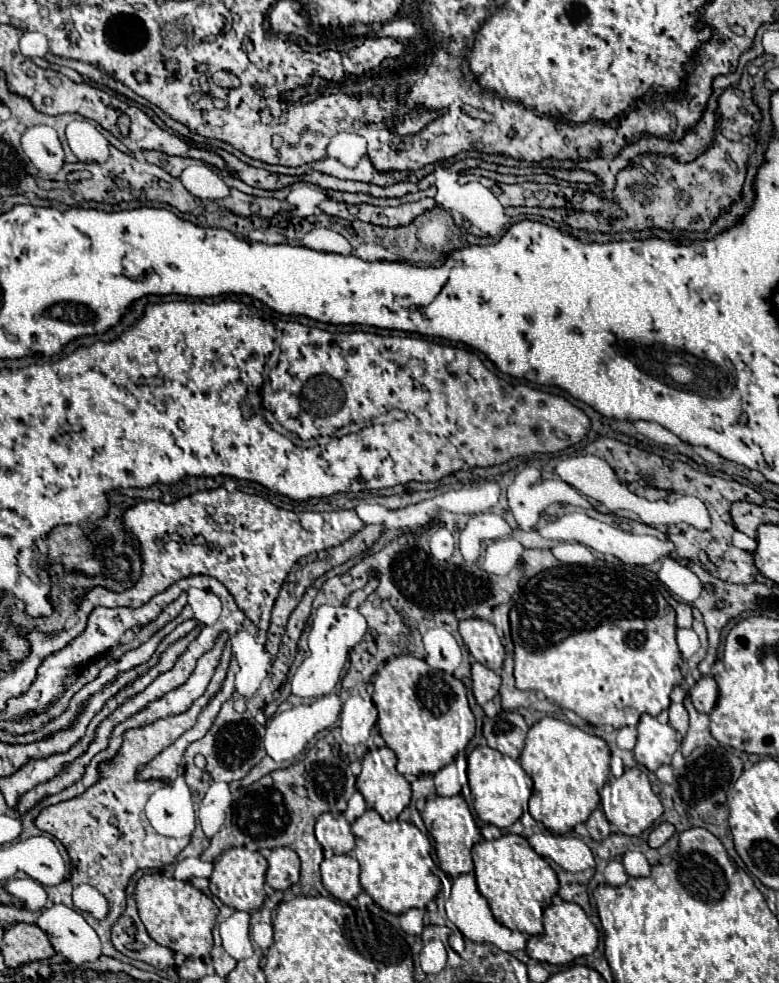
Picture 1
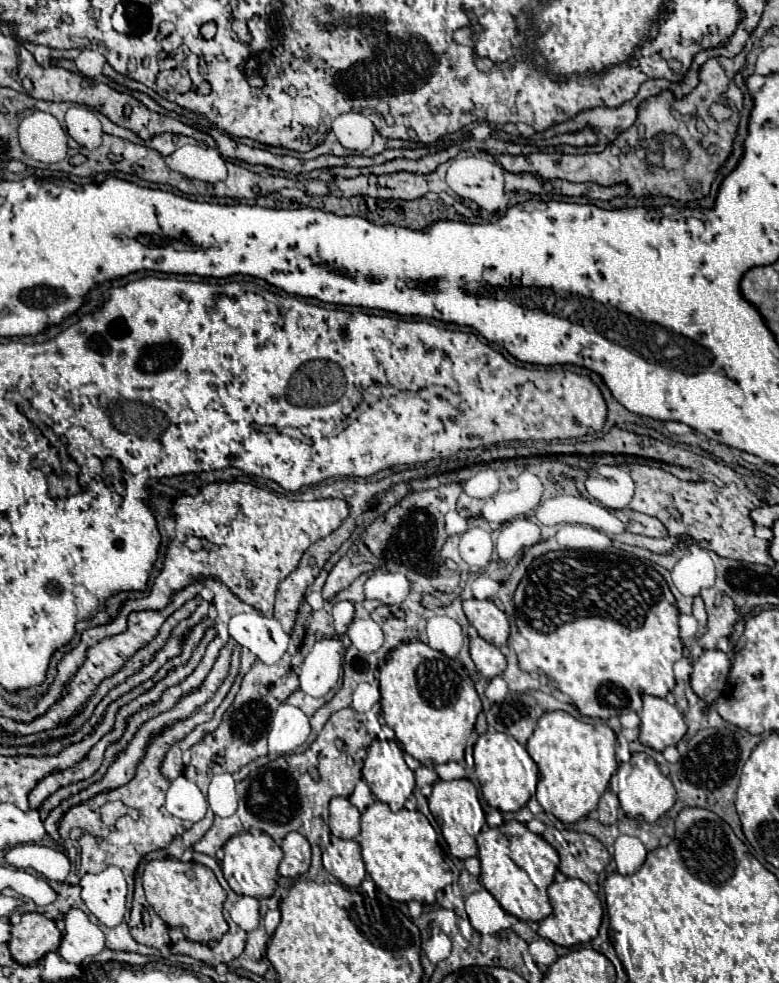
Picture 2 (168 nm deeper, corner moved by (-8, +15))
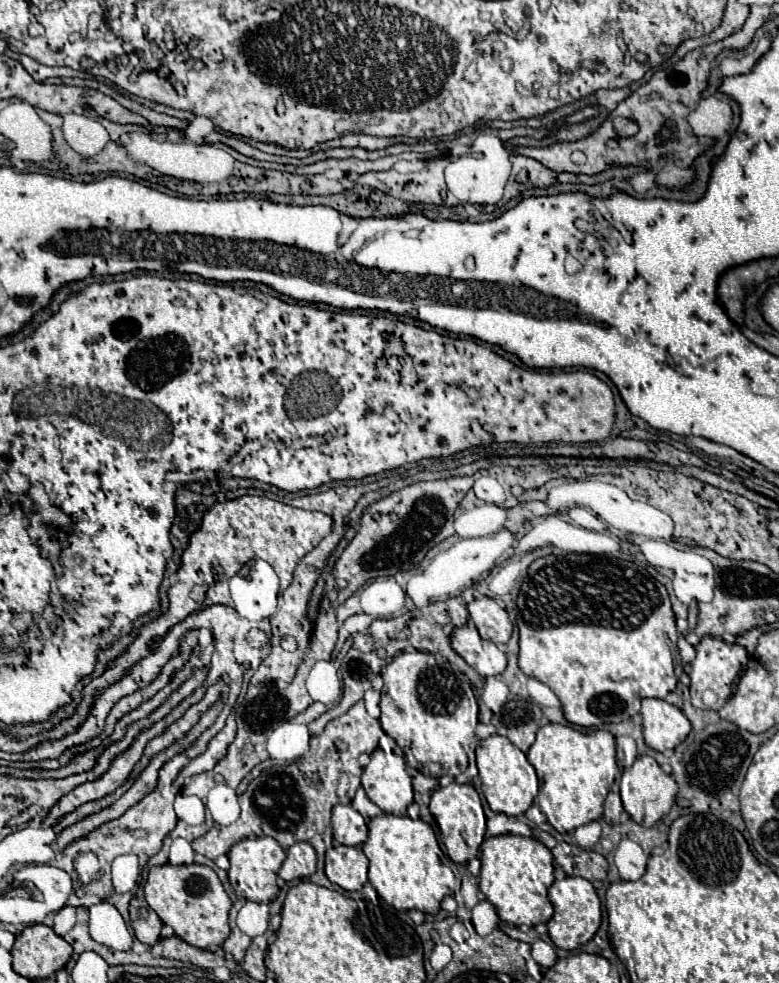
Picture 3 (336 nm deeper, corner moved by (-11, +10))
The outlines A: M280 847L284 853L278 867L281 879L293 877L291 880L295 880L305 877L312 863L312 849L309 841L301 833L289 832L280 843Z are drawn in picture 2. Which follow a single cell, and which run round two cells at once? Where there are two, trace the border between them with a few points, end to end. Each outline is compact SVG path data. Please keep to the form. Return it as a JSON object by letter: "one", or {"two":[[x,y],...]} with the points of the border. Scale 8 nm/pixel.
{"A":"one"}

